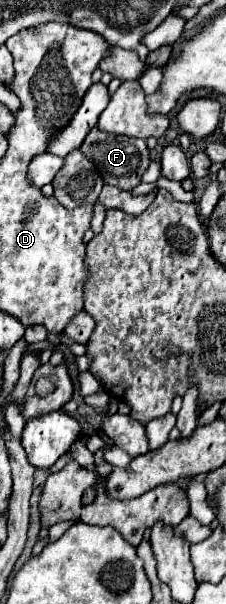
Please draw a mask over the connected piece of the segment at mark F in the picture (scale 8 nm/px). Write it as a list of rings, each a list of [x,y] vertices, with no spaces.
[[[96,127],[86,135],[80,151],[88,159],[92,159],[92,163],[96,163],[96,169],[100,171],[104,183],[114,185],[122,191],[134,189],[140,183],[144,171],[150,165],[150,153],[148,153],[148,147],[146,147],[144,139],[134,139],[134,137],[124,137],[124,135],[110,135],[110,133],[98,131]]]

